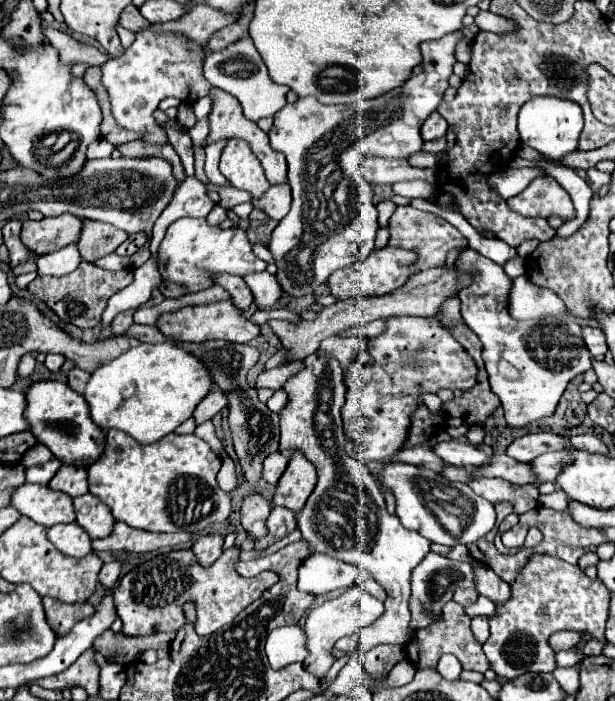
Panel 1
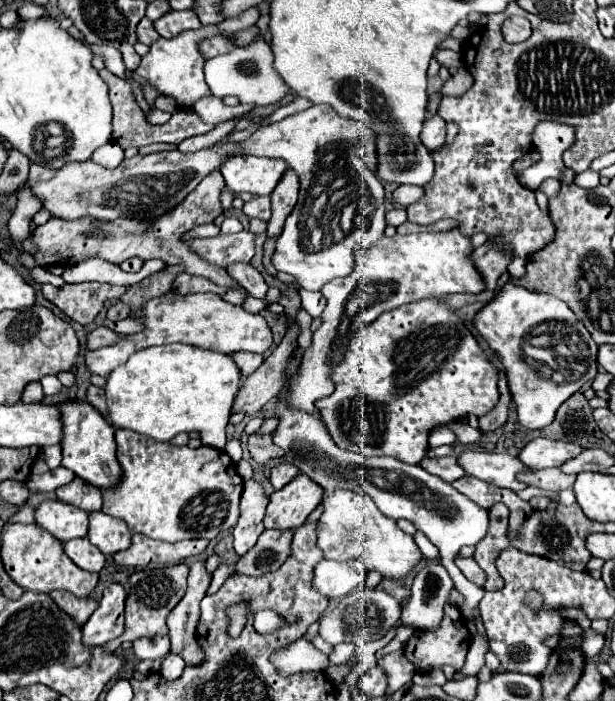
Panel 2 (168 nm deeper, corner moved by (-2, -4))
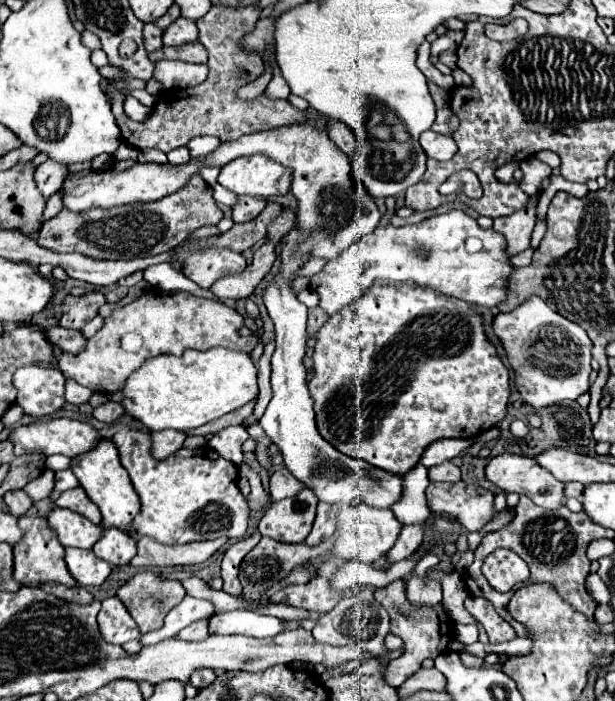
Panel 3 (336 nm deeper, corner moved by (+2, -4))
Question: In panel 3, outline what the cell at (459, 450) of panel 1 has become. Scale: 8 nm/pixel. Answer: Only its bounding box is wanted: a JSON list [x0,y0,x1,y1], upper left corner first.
[485,453,565,509]

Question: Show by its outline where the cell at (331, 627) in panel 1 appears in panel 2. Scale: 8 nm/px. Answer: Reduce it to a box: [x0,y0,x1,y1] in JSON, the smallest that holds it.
[319,589,401,643]

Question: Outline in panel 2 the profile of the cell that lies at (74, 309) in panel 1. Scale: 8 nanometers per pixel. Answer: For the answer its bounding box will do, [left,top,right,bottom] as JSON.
[43,283,125,325]

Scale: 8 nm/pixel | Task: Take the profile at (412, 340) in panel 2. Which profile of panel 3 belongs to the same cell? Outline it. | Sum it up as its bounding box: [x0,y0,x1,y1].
[309,283,511,475]

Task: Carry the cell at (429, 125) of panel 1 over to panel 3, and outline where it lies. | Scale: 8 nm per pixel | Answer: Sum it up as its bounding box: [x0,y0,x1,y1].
[419,129,457,161]

